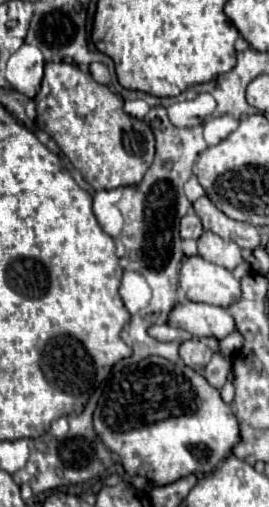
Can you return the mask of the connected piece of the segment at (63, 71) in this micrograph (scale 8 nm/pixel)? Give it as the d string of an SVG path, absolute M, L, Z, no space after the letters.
M46 63L42 87L34 97L36 101L36 125L46 131L56 145L64 151L70 163L82 173L82 177L96 189L116 189L124 185L136 185L142 181L144 173L154 159L154 135L148 123L138 121L124 113L124 99L112 93L106 85L100 85L92 79L90 73L80 71L72 63Z

